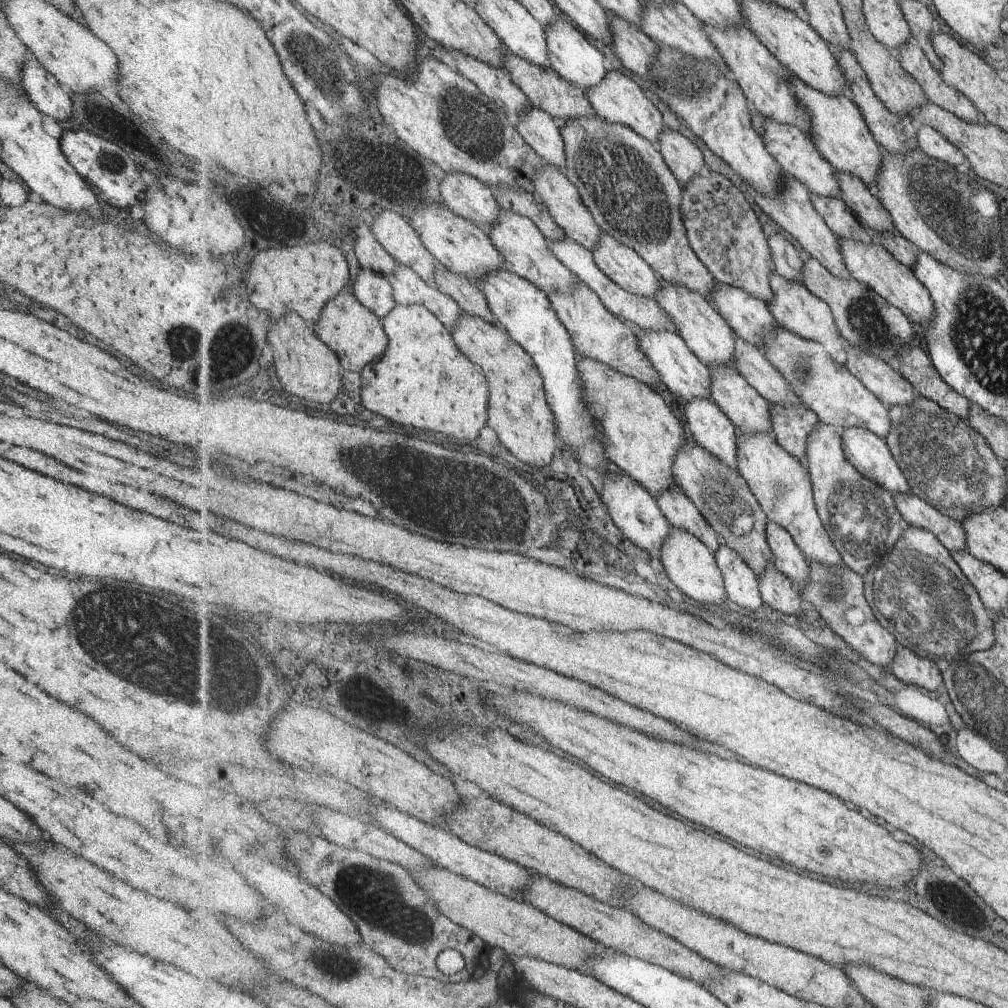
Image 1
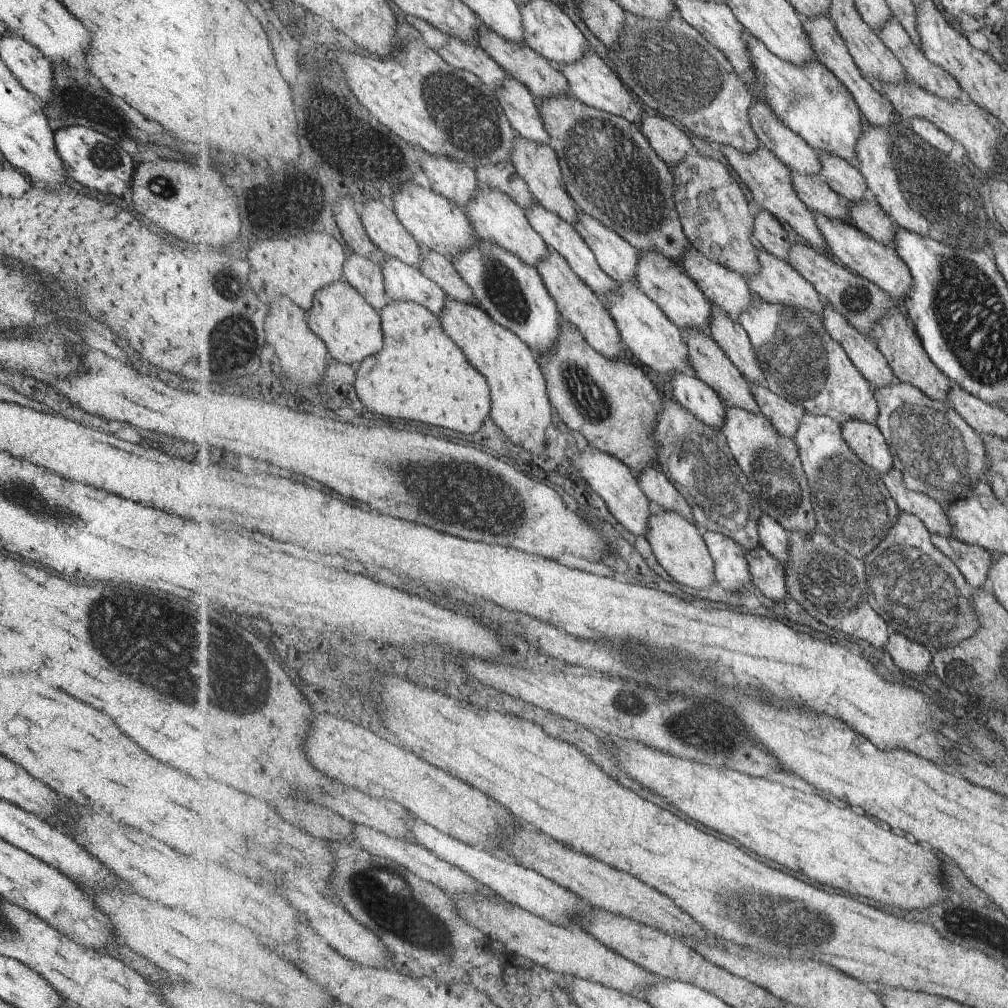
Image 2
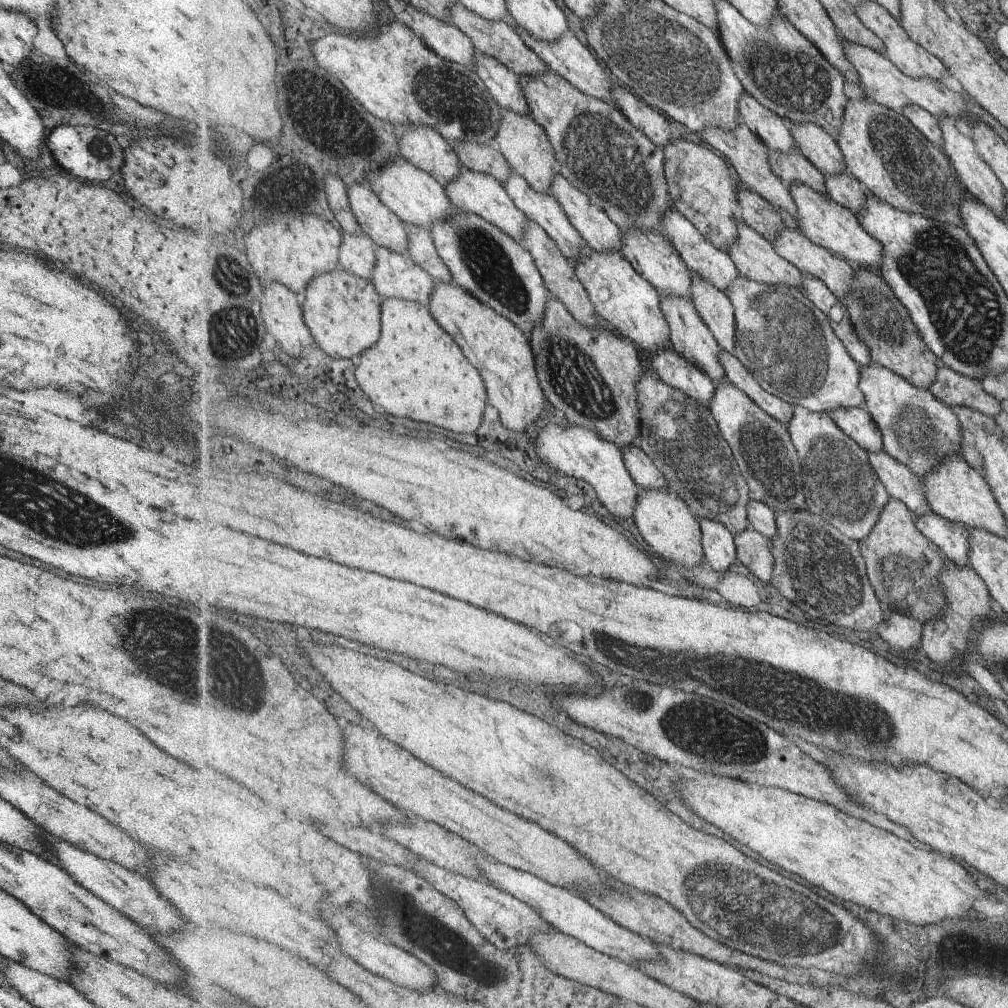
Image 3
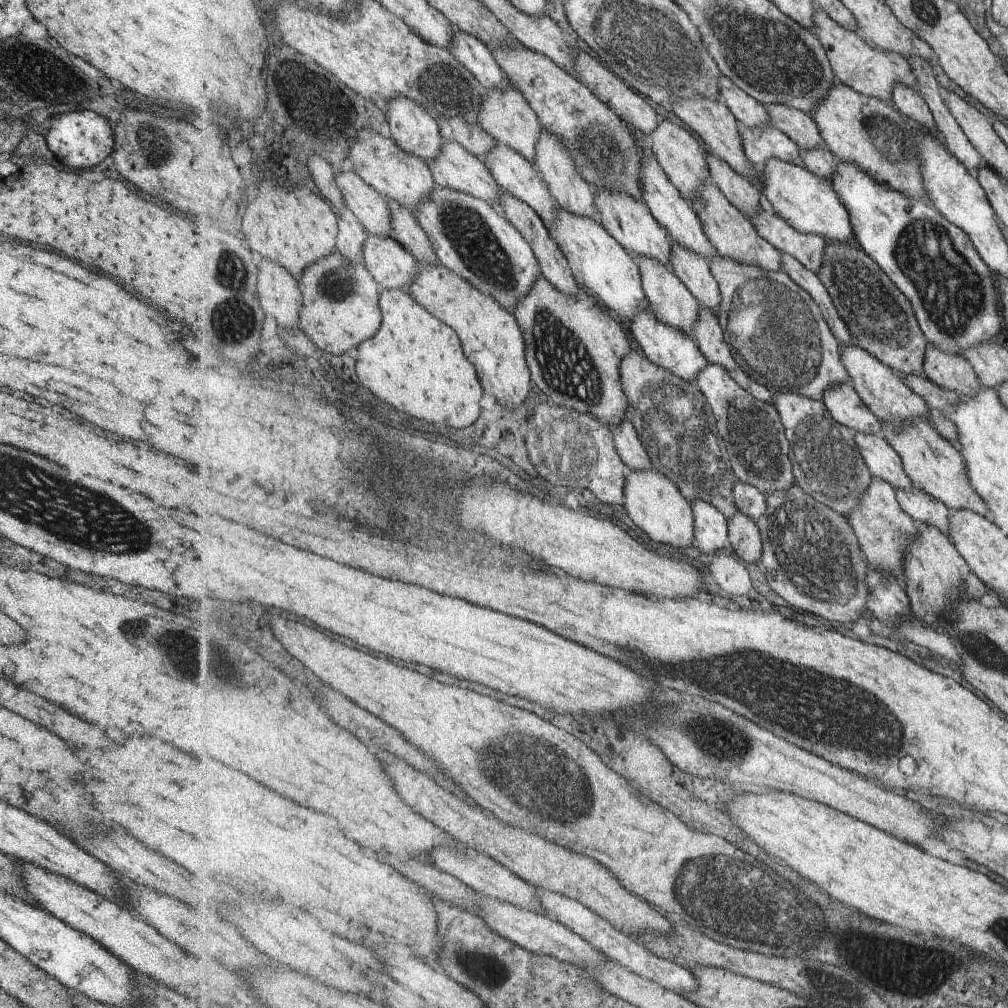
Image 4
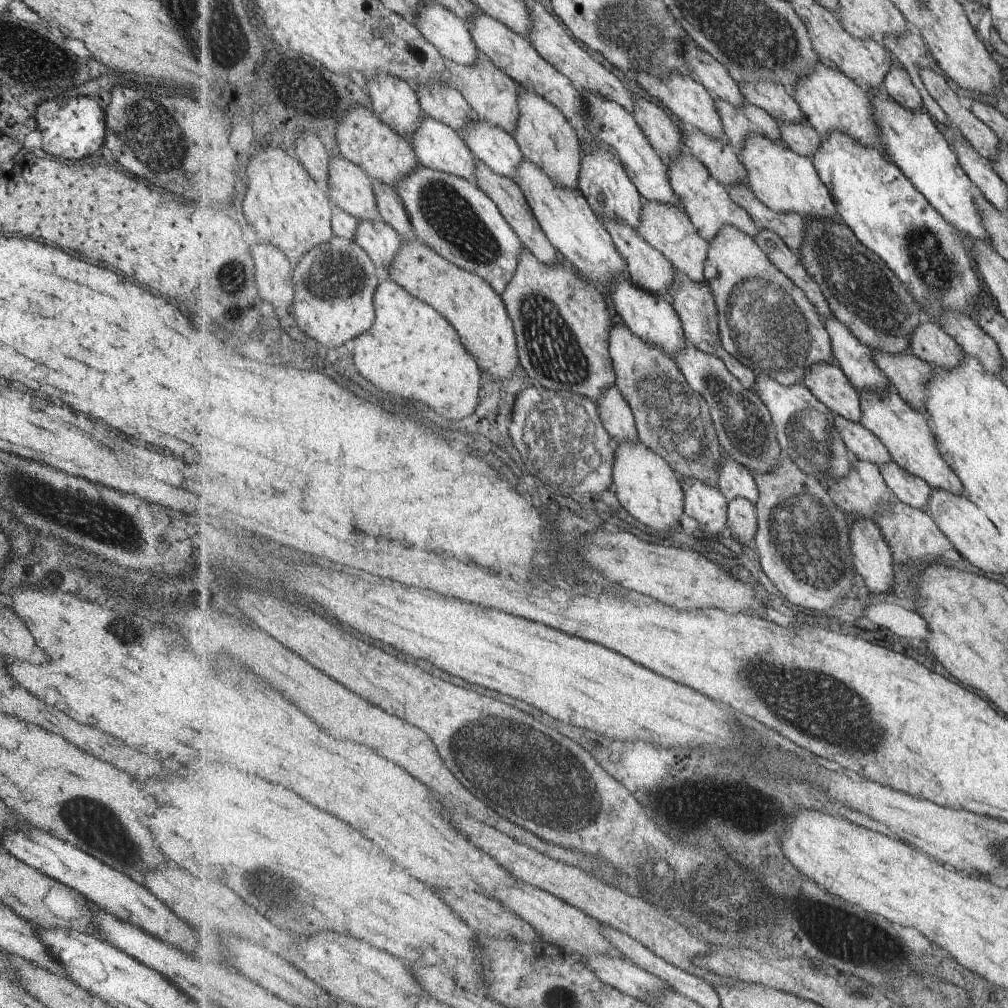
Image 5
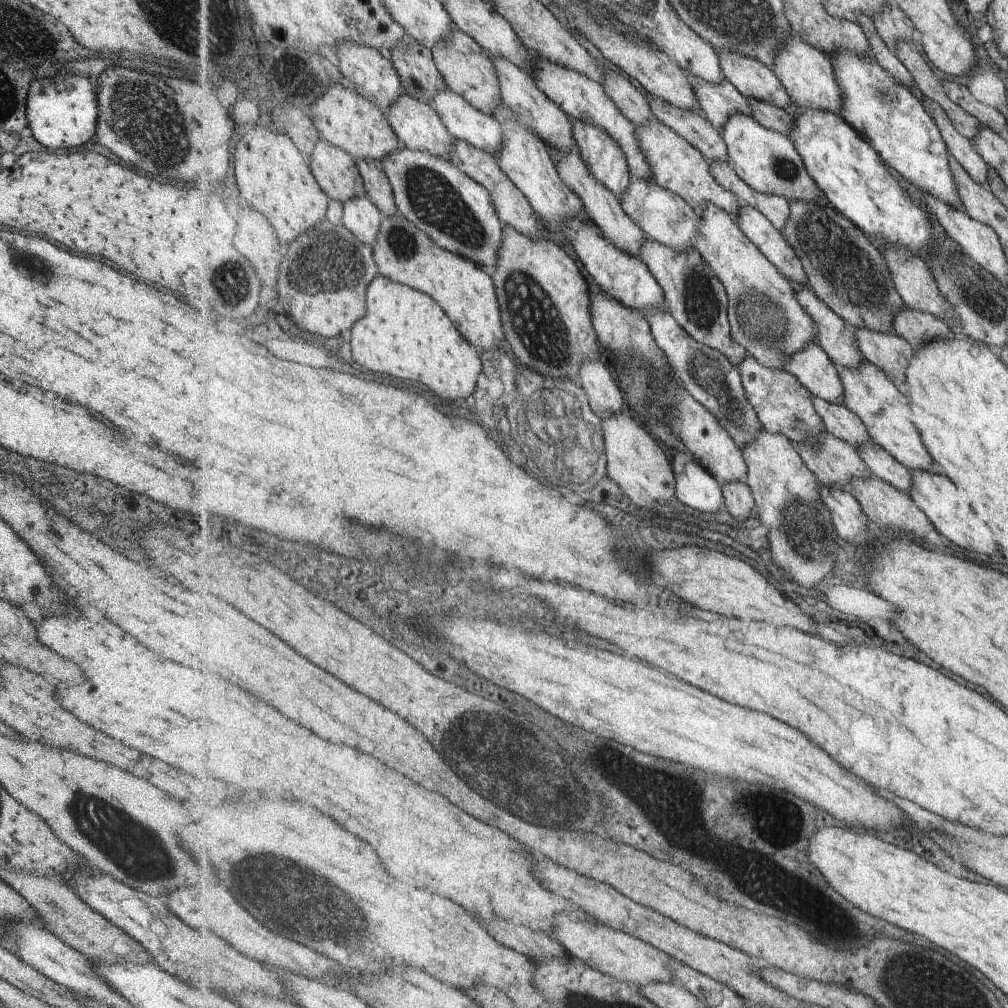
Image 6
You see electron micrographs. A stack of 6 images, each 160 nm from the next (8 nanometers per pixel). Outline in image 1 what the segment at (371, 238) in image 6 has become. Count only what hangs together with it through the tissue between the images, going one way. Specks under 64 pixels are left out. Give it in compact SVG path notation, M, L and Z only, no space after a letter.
M404 264L397 265L395 272L387 278L391 281L397 304L426 306L451 331L465 312L452 296L441 292L439 287L426 283Z

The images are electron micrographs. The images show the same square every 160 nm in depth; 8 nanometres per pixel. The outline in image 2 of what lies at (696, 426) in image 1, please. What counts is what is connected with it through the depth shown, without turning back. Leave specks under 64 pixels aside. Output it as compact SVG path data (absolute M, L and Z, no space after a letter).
M679 373L671 382L676 400L686 406L707 426L721 431L726 421L727 406L722 398L696 375Z

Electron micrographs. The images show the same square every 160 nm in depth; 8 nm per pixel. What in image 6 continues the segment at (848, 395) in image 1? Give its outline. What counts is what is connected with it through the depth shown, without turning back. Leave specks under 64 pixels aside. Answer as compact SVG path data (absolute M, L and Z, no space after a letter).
M707 203L704 206L704 211L702 212L702 223L700 224L698 230L698 238L695 242L695 246L701 251L701 254L707 259L707 262L711 263L711 266L714 268L714 271L718 274L718 277L723 281L723 284L726 286L726 291L728 292L728 297L730 298L730 310L729 318L730 325L734 332L734 337L745 346L749 354L756 356L759 359L759 362L770 369L785 369L784 362L795 354L798 353L801 349L805 350L806 346L811 341L816 341L816 326L814 325L814 320L810 317L810 314L803 308L802 303L798 301L798 298L795 296L793 285L790 283L790 279L786 277L763 254L763 251L741 230L741 227L733 218L732 214L723 210L723 207L717 206L715 203Z

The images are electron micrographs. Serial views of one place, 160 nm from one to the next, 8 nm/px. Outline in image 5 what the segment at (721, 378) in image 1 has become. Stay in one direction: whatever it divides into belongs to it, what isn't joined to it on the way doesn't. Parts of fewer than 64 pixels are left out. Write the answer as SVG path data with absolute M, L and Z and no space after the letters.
M605 215L601 218L601 221L612 236L617 250L627 261L628 272L634 282L648 291L654 292L655 294L659 293L670 299L670 288L673 286L676 275L675 266L672 262L654 246L651 246L651 243L647 242L635 227L632 227L623 219L619 217L609 218Z

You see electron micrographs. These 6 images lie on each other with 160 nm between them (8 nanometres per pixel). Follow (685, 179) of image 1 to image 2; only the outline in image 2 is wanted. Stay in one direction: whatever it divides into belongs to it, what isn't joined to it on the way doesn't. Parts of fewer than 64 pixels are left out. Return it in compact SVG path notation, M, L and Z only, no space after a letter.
M645 113L639 127L659 156L666 160L671 168L678 163L679 159L693 151L689 136L677 124L669 122L663 115L649 116Z

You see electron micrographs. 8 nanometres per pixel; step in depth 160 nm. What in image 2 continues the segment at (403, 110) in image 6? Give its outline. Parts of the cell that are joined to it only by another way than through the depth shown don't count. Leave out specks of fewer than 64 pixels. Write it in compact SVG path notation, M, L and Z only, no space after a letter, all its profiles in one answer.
M480 183L478 193L467 203L466 215L477 230L481 239L489 239L491 242L504 246L508 251L519 255L527 264L538 266L545 255L548 255L549 246L534 226L531 226L526 211L517 204L511 196L497 187L488 187Z

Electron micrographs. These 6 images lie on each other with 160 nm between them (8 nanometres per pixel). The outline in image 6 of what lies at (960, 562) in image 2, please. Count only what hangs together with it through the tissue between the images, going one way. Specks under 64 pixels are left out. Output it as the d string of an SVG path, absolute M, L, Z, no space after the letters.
M874 440L860 444L856 451L868 464L868 467L879 478L886 480L890 485L910 494L912 486L912 472L901 464L883 446Z

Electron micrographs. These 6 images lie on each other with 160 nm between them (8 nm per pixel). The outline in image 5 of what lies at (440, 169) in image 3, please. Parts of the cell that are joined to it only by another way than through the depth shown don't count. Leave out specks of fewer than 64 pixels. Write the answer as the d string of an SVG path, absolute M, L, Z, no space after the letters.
M379 73L367 79L367 87L374 113L402 135L413 136L425 116L413 84L391 73Z

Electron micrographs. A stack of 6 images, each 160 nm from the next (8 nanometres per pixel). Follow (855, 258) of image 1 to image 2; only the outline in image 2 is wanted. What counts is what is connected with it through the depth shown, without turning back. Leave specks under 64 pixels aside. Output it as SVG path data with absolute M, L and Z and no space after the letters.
M815 213L819 230L823 233L828 244L828 252L835 260L841 262L852 271L863 275L871 282L880 286L899 304L914 283L910 268L899 256L895 246L886 245L875 240L870 234L863 232L854 223L845 222L843 219Z

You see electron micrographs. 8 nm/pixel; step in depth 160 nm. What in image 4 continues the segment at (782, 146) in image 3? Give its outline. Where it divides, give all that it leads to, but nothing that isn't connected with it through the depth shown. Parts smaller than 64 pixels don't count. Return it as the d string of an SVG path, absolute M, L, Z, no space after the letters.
M725 75L720 78L720 94L729 110L747 126L762 127L771 123L766 107Z

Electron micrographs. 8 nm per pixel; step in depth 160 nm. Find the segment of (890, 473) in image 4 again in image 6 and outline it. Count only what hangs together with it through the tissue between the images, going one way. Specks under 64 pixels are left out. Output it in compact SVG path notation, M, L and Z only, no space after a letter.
M811 394L810 399L816 412L824 420L826 430L836 437L846 440L855 448L871 441L870 432L863 419L843 403L832 403Z

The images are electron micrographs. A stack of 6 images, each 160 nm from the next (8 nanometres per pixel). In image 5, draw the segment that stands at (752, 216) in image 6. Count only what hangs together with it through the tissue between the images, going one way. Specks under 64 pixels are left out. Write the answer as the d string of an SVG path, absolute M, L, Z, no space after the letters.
M761 228L756 236L756 241L766 251L771 262L774 262L779 270L782 270L805 291L821 315L833 315L819 283L811 278L806 266L802 263L801 256L783 240L783 237L772 230Z

